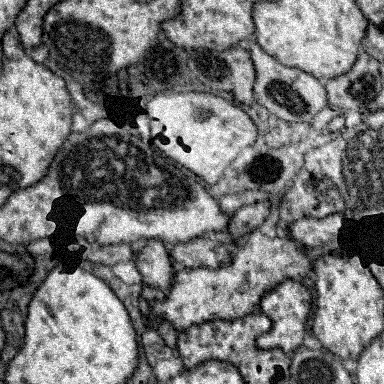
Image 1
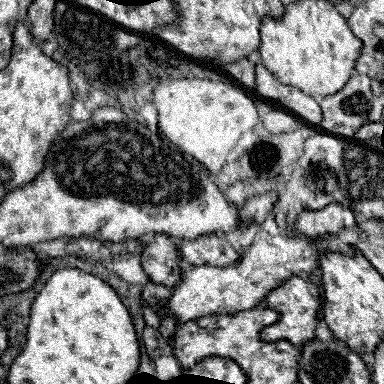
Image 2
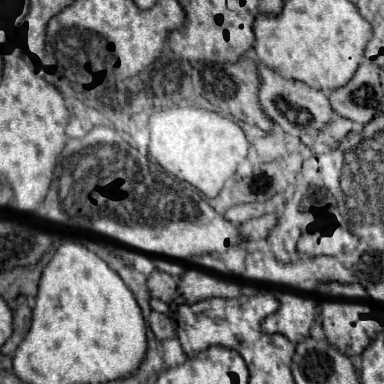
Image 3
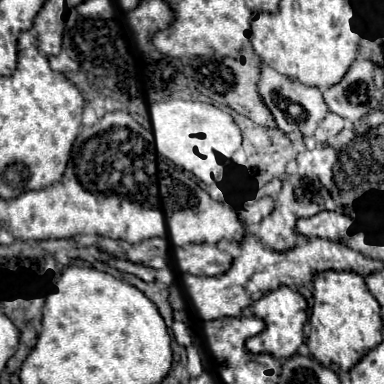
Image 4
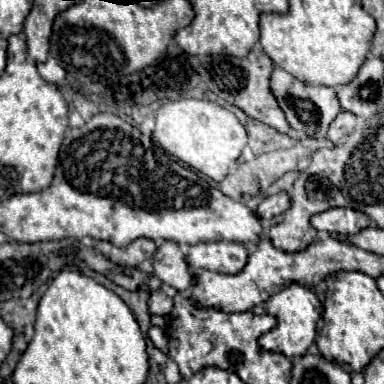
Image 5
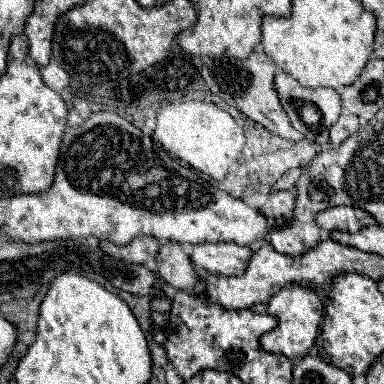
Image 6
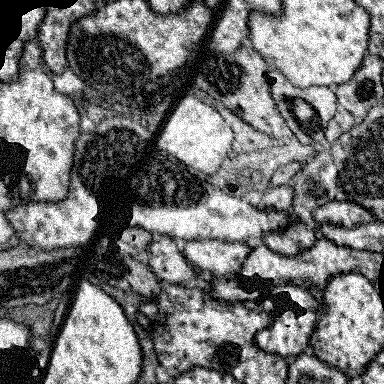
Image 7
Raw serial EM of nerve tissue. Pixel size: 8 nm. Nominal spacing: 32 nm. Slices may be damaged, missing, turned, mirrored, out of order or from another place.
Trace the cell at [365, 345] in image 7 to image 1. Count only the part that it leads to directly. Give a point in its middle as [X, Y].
[351, 309]

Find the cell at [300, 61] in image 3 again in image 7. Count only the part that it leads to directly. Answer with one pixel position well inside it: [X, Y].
[321, 43]

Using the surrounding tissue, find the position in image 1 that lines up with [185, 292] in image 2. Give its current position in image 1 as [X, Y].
[184, 295]

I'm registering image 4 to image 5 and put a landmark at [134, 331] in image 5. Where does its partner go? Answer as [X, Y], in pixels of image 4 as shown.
[160, 324]

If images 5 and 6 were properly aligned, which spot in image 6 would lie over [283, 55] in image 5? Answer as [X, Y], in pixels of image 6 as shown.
[283, 55]

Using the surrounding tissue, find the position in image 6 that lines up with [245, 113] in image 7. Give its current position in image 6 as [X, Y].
[256, 118]

